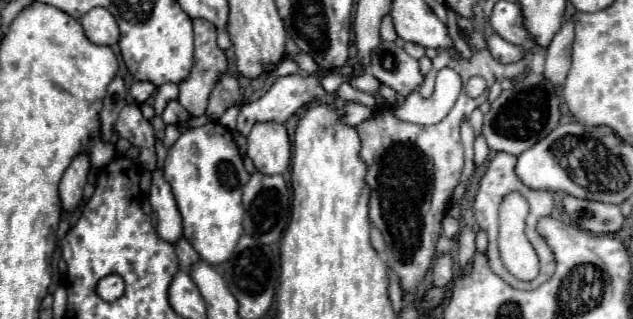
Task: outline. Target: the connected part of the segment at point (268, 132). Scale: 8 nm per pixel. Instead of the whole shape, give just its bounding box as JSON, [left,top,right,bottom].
[248,123,290,173]

